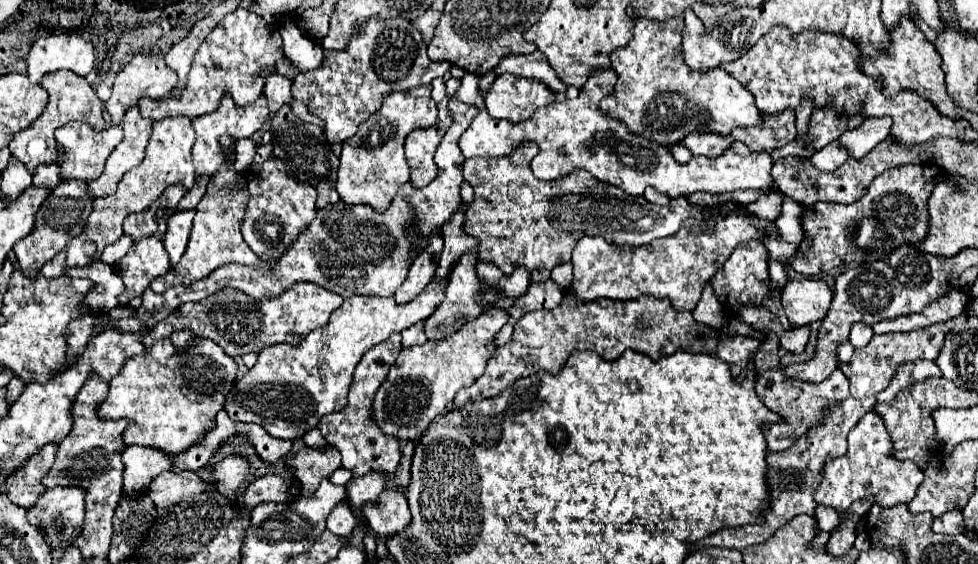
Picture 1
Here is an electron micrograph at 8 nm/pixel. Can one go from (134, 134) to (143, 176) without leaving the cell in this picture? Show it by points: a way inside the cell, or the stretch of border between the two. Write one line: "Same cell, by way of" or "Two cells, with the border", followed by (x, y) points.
Two cells, with the border (95, 197), (115, 194), (120, 179), (123, 179), (127, 172), (141, 165), (145, 157), (147, 144), (151, 139), (154, 121)

